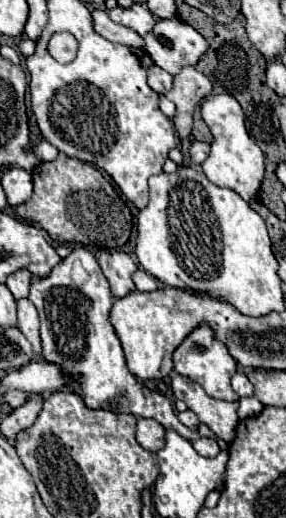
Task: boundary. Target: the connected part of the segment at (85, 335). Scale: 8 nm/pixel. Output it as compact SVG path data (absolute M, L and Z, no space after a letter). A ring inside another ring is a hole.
M76 247L66 259L62 259L60 265L56 265L56 269L52 269L48 277L44 277L44 281L36 277L30 285L28 299L34 303L40 315L44 361L58 365L60 371L72 379L74 393L84 399L88 409L110 407L118 413L132 413L140 419L154 419L162 427L176 429L186 439L198 439L202 435L215 439L221 450L228 449L229 444L206 425L200 425L200 433L188 433L188 429L180 425L170 399L160 391L144 387L128 371L122 345L112 325L108 325L108 311L114 301L110 285L96 257L88 249Z

